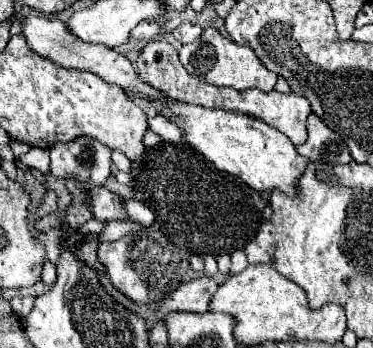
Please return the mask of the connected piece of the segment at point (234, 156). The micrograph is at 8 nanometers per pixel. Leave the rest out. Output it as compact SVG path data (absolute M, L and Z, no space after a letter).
M172 103L170 119L184 129L186 141L194 149L198 149L210 163L214 163L218 171L240 177L256 191L278 189L288 197L296 197L298 181L310 161L302 157L292 145L292 141L278 129L236 111L204 109L186 103Z

